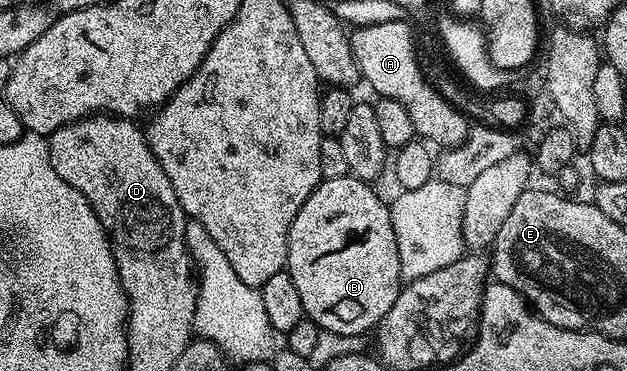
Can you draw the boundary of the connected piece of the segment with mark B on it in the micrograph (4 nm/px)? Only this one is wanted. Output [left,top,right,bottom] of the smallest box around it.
[286,174,404,336]

